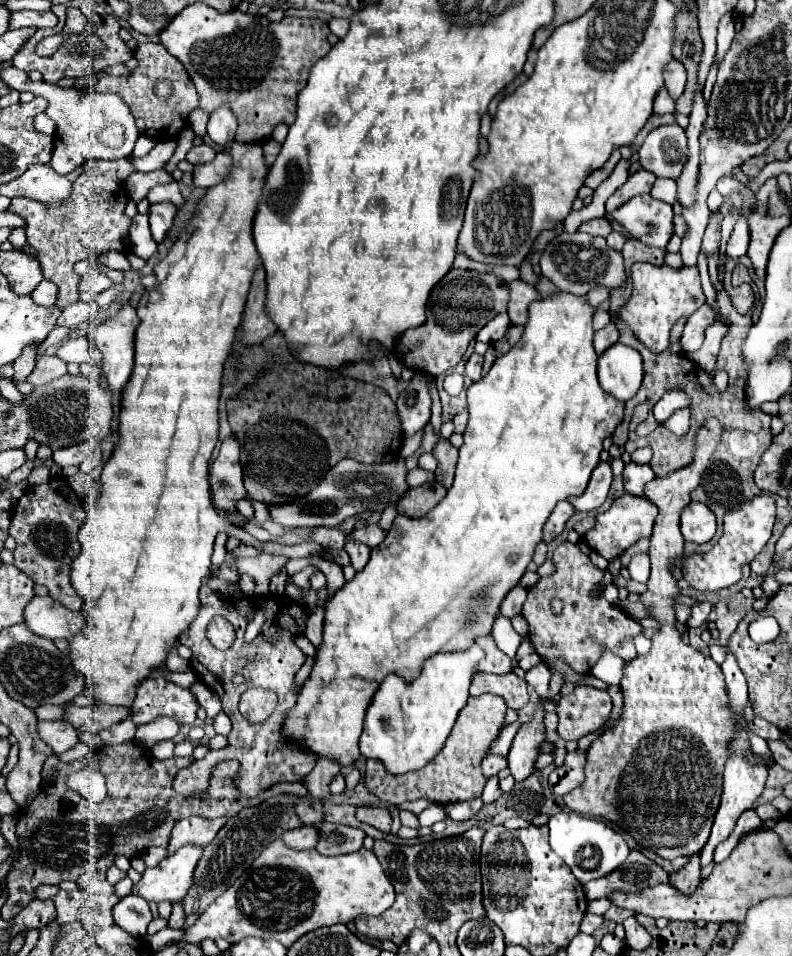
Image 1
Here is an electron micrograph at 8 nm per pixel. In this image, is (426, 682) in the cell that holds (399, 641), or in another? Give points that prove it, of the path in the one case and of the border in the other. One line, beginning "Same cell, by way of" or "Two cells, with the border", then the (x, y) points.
Two cells, with the border (380, 684), (390, 674), (396, 674), (404, 682), (412, 683), (420, 675), (424, 662), (427, 662), (432, 656), (439, 653), (454, 652)

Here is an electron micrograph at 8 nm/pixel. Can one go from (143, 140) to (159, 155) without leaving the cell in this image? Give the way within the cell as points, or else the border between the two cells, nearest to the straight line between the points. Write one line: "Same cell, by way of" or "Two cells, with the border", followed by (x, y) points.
Two cells, with the border (133, 156), (135, 158), (146, 156), (158, 142)

